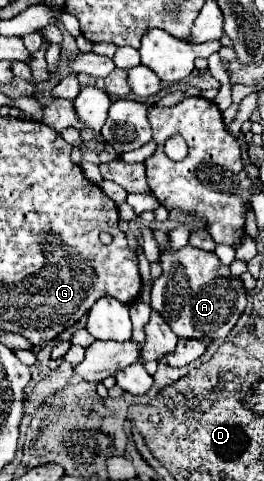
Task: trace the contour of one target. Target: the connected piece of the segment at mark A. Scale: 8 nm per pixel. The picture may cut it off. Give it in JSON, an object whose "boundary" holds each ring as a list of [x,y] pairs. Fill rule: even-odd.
{"boundary":[[[191,244],[163,252],[163,274],[153,282],[151,308],[157,310],[179,338],[225,338],[247,306],[247,290],[215,252],[201,252]]]}

